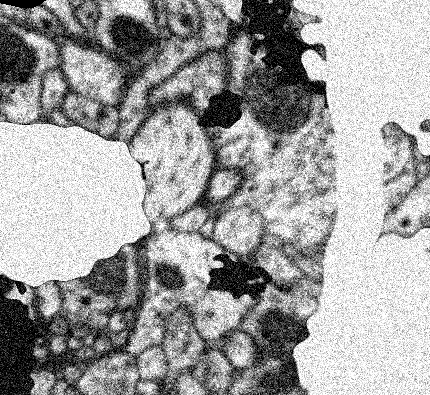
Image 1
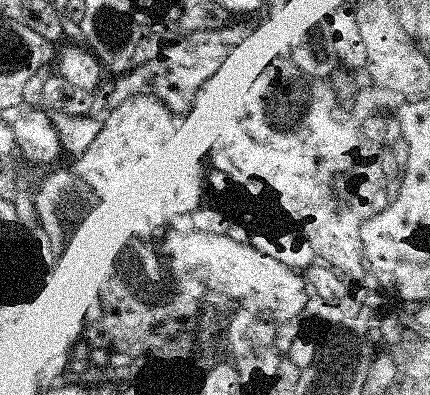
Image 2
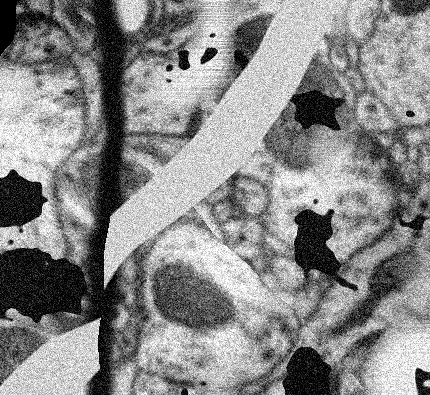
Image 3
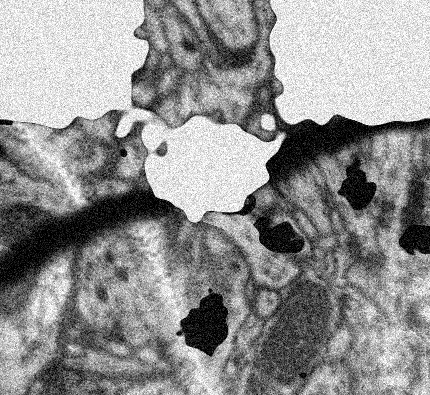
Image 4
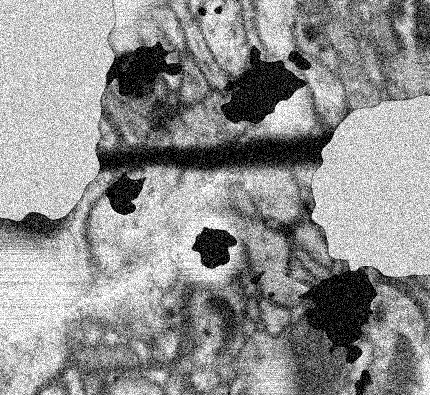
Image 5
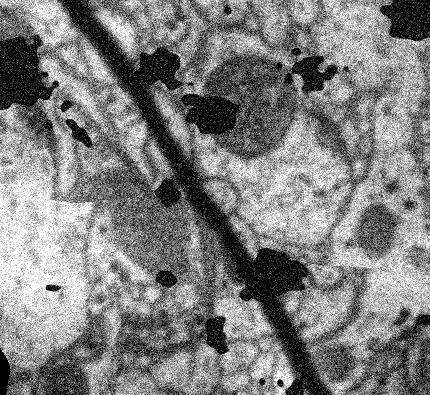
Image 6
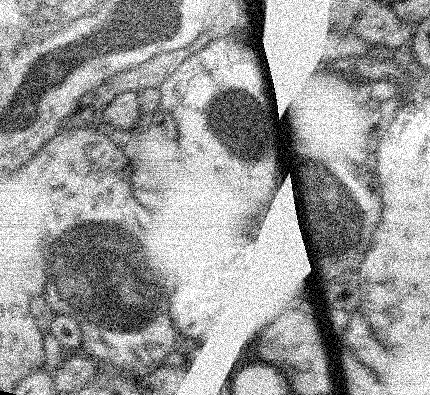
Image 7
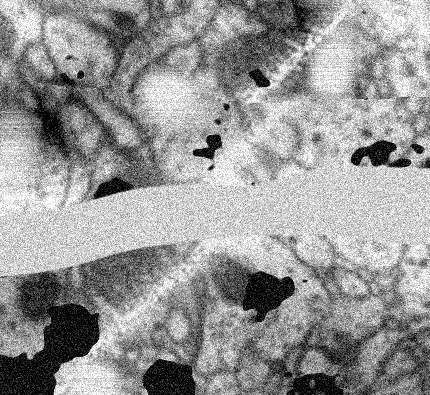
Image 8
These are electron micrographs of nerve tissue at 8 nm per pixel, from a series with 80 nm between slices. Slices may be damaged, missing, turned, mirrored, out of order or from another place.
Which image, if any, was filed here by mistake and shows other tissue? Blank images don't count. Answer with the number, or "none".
none

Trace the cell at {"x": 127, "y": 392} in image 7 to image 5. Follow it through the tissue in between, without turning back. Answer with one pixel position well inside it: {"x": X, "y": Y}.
{"x": 222, "y": 23}

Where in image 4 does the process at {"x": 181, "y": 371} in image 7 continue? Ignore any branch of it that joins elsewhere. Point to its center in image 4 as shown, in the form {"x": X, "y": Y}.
{"x": 186, "y": 46}

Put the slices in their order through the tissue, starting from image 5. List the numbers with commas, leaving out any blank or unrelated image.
5, 4, 2, 1, 8, 6, 3, 7

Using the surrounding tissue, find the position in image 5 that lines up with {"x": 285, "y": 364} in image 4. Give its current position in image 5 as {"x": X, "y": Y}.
{"x": 306, "y": 385}

